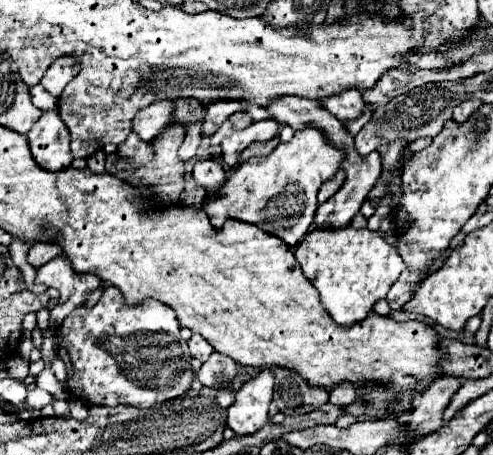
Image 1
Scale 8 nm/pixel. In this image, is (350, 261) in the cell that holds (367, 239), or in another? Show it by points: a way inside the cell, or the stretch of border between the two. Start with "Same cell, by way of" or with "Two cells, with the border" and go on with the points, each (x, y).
Same cell, by way of (355, 261)

